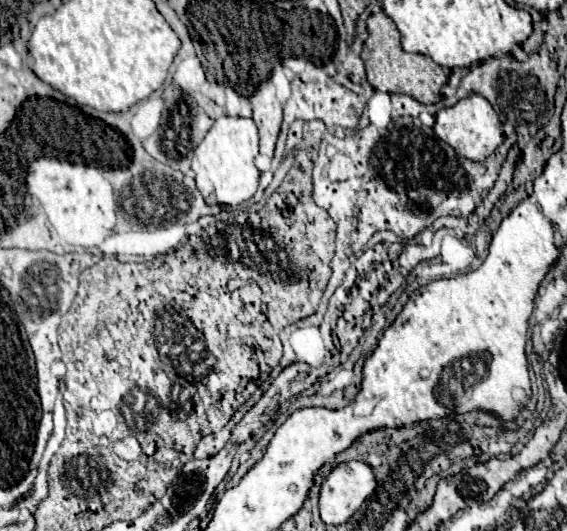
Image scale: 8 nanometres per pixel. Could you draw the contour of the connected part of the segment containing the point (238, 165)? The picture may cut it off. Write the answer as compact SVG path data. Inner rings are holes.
M222 116L214 122L202 144L196 148L192 158L192 170L196 172L196 186L204 196L206 204L226 204L226 206L240 206L242 202L250 200L258 190L260 172L254 166L254 158L258 156L258 128L250 118L232 118Z

